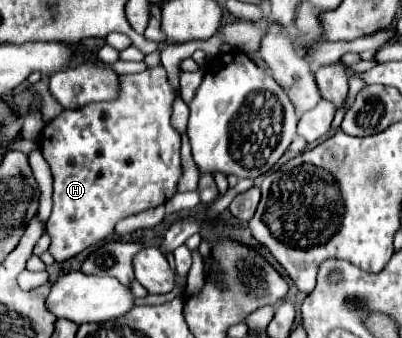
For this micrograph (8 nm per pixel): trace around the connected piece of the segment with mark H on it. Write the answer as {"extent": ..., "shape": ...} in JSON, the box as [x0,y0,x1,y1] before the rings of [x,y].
{"extent":[41,65,181,261],"shape":[[[161,65],[137,75],[121,75],[121,95],[109,103],[91,103],[81,109],[63,111],[43,129],[41,151],[53,171],[53,211],[47,221],[47,233],[51,235],[49,253],[55,261],[67,261],[113,233],[113,227],[143,209],[163,205],[177,193],[177,181],[181,177],[179,147],[181,137],[171,127],[171,105],[175,91],[169,85],[167,73]]]}

